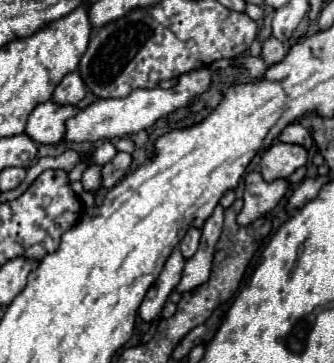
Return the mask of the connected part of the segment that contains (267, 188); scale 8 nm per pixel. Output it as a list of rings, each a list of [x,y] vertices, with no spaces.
[[[250,172],[244,178],[244,208],[238,214],[238,224],[248,226],[250,222],[258,220],[260,216],[268,214],[286,194],[288,182],[276,180],[276,182],[264,182],[258,172]]]

